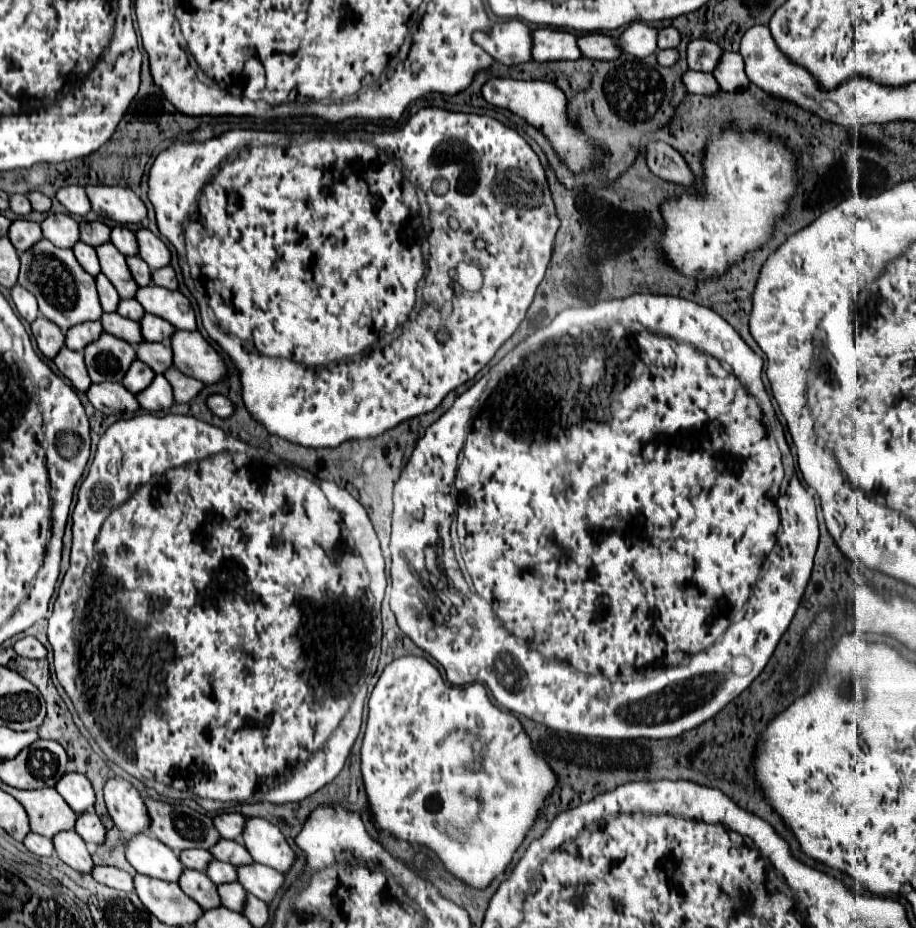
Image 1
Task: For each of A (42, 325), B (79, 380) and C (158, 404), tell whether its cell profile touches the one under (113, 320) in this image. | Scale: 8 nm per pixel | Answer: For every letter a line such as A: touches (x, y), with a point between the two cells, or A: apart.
A: apart
B: apart
C: apart

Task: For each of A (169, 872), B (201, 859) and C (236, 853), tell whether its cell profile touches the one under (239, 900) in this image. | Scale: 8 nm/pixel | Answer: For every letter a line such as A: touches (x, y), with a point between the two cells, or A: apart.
A: apart
B: apart
C: apart

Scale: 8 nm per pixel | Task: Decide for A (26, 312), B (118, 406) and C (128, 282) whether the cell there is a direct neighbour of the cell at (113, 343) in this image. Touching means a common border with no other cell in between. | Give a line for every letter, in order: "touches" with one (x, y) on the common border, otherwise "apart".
A: apart
B: touches (106, 381)
C: apart

